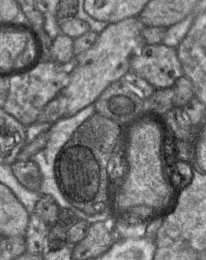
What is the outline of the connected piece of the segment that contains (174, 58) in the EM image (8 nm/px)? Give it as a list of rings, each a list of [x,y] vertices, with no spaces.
[[[163,43],[145,45],[132,56],[130,70],[145,79],[155,89],[174,87],[176,80],[183,75],[183,69],[174,47]]]

